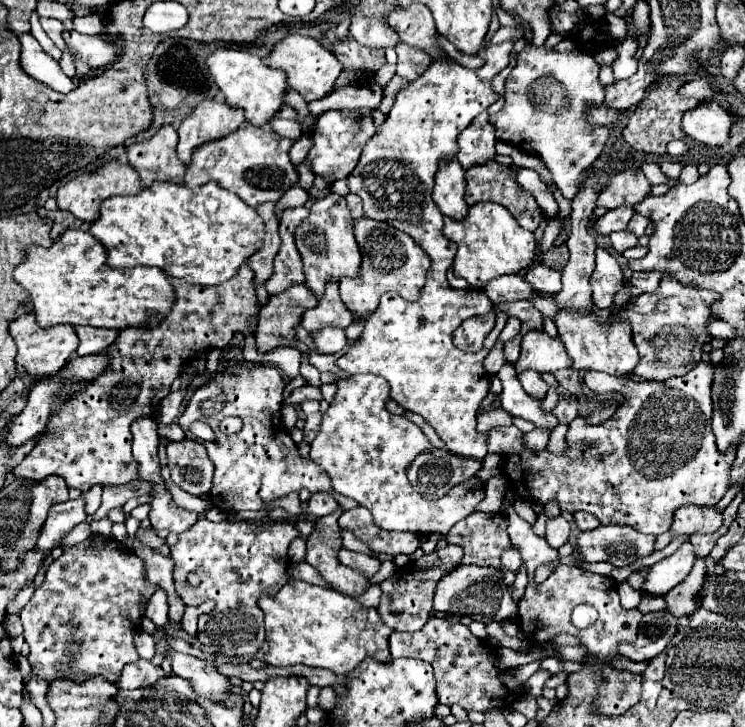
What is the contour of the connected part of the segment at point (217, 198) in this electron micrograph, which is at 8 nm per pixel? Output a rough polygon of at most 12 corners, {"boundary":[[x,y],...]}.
{"boundary":[[216,182],[108,198],[108,264],[214,286],[262,248],[256,208]]}

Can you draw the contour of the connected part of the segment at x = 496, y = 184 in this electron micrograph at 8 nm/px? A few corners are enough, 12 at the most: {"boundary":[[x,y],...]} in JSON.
{"boundary":[[514,166],[466,170],[466,202],[502,204],[534,232],[544,214],[514,182]]}

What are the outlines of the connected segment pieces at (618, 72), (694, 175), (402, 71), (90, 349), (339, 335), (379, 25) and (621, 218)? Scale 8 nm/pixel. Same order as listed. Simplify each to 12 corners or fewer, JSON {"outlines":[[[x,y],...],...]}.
{"outlines":[[[628,32],[626,40],[616,48],[614,78],[630,78],[636,72],[634,52],[638,36]],[[686,164],[678,184],[694,184],[698,180],[696,164]],[[408,44],[396,48],[396,74],[414,82],[430,66],[426,52]],[[76,326],[78,356],[98,354],[118,338],[116,330]],[[324,328],[312,338],[322,354],[346,346],[342,328]],[[352,16],[350,36],[366,48],[402,42],[388,24]],[[630,206],[610,210],[596,220],[598,234],[626,230]]]}

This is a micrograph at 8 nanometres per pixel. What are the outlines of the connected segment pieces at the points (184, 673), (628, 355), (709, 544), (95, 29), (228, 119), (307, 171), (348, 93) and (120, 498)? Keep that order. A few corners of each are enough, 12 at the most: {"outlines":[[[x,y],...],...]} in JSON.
{"outlines":[[[168,652],[172,672],[204,698],[222,702],[230,680],[210,662]],[[558,312],[572,368],[628,376],[638,364],[628,322]],[[724,528],[714,534],[694,534],[690,544],[696,558],[706,558],[716,540],[726,534]],[[98,14],[78,18],[75,30],[82,34],[104,34]],[[204,100],[178,128],[178,158],[232,134],[246,118]],[[306,164],[298,166],[302,172],[300,186],[310,194],[314,186],[314,172]],[[376,83],[347,86],[308,103],[317,118],[328,110],[374,109]],[[138,480],[124,486],[106,486],[94,520],[112,508],[124,506],[140,496]]]}

